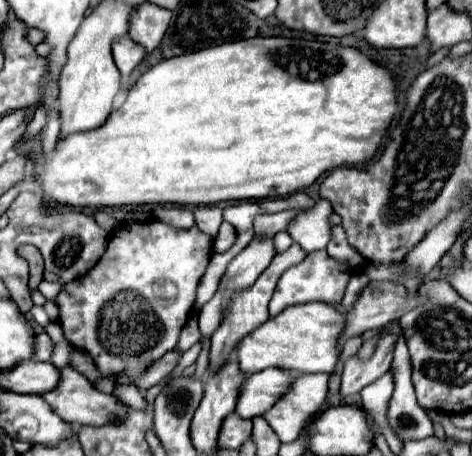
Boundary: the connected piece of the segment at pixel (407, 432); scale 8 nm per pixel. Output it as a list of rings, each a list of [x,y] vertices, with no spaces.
[[[398,326],[392,328],[398,336],[396,348],[394,348],[394,394],[388,404],[388,420],[392,430],[402,440],[422,440],[434,436],[432,420],[428,418],[426,410],[418,406],[414,386],[410,380],[410,354],[406,348],[406,340],[402,338],[402,332]]]

